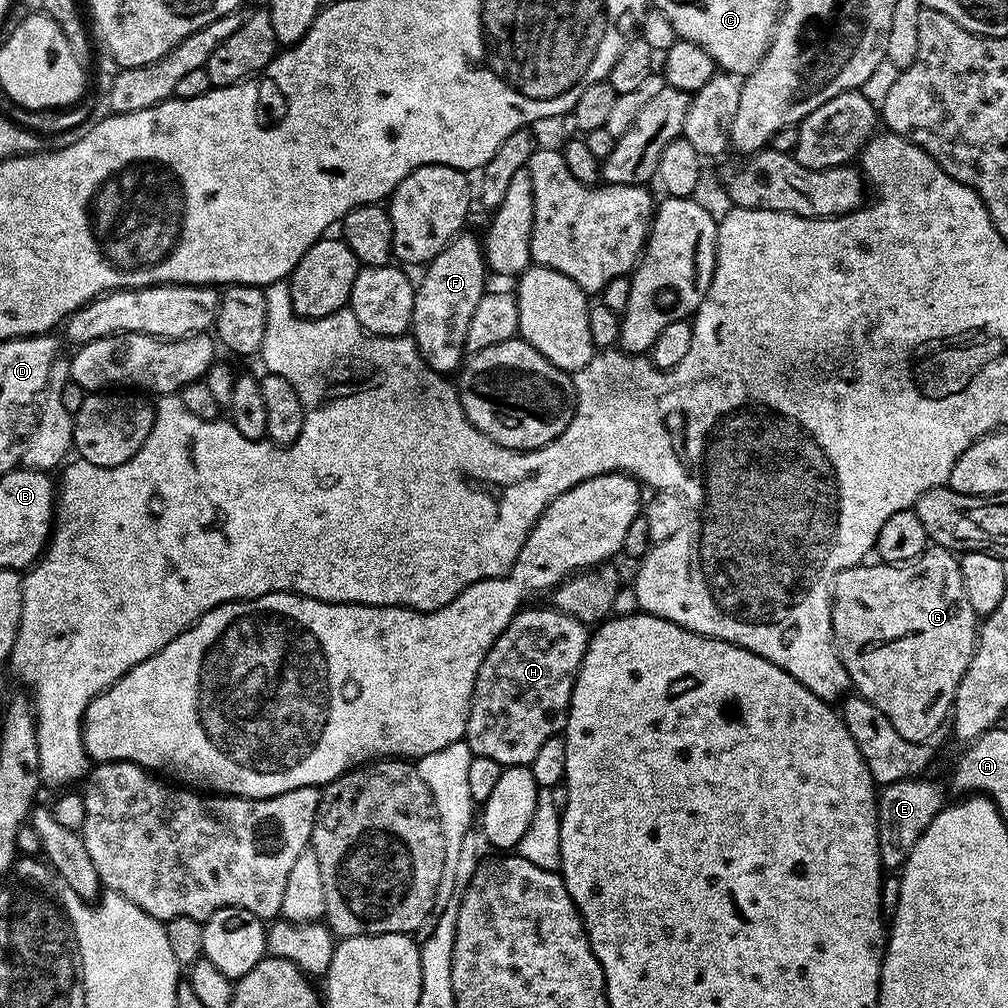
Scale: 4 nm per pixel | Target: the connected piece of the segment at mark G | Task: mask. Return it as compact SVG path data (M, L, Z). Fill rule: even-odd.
M932 546L925 551L923 556L907 564L868 563L861 562L855 564L853 568L842 570L830 585L832 589L832 642L836 646L842 666L846 666L846 674L851 687L864 699L869 700L874 706L878 706L878 710L882 710L882 714L886 714L886 718L890 718L890 726L894 726L894 730L898 730L898 734L902 738L917 742L931 741L930 738L939 730L940 723L949 719L952 711L952 699L956 697L958 690L958 682L962 682L962 674L966 674L966 666L970 666L970 658L976 649L978 617L970 606L970 598L966 598L966 586L962 586L960 561L955 551Z

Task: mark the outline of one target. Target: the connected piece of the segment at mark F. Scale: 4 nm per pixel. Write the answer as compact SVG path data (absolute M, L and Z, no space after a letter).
M457 234L433 260L428 261L423 269L424 277L415 285L410 335L416 341L421 358L441 374L455 373L465 363L466 330L470 330L470 317L474 315L474 306L478 306L478 298L486 291L486 261L481 241L464 235Z

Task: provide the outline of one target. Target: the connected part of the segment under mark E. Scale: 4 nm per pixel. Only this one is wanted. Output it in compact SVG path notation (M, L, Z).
M909 778L893 784L885 784L879 789L876 798L876 817L878 818L878 854L881 865L888 870L903 869L910 850L914 850L918 838L930 826L930 822L946 807L944 788L936 780L928 778Z

